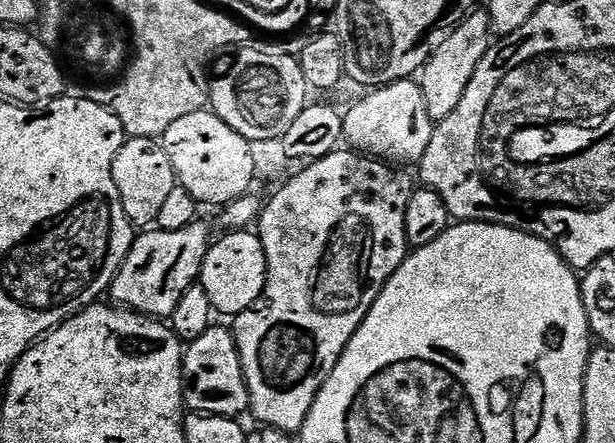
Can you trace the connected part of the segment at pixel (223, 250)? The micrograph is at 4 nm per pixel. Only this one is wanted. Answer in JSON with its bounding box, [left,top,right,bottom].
[200,230,266,318]

